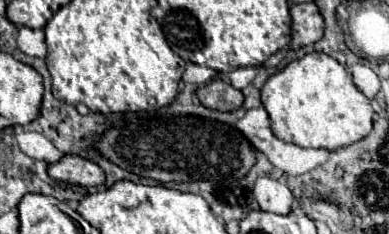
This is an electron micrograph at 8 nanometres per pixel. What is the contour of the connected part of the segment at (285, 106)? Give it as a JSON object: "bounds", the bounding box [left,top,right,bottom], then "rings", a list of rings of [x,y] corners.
{"bounds":[261,52,373,150],"rings":[[[323,52],[305,54],[303,58],[293,60],[285,68],[271,74],[261,88],[261,102],[271,118],[273,134],[283,142],[291,142],[301,148],[337,150],[341,146],[349,146],[353,142],[363,140],[373,128],[371,100],[363,92],[357,90],[357,86],[353,84],[353,78],[345,70],[345,66]]]}

